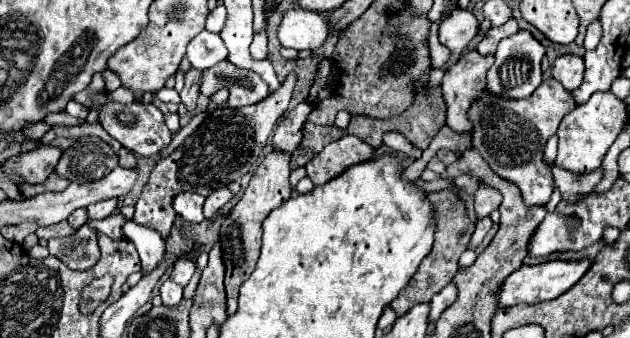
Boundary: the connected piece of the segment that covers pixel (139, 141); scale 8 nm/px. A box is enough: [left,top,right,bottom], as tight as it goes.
[109,104,171,156]

